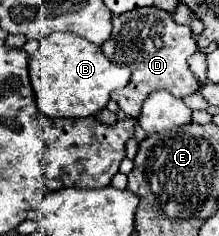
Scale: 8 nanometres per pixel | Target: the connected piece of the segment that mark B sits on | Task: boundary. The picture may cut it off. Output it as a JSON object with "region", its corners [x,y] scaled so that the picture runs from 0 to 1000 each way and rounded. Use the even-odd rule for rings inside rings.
{"region":[[[237,136],[219,161],[183,178],[183,203],[155,237],[137,237],[137,339],[164,390],[174,458],[219,500],[402,500],[447,483],[484,432],[502,424],[502,390],[530,373],[566,373],[594,339],[584,280],[530,280],[502,263],[457,203],[438,203],[420,178],[301,136]]]}

